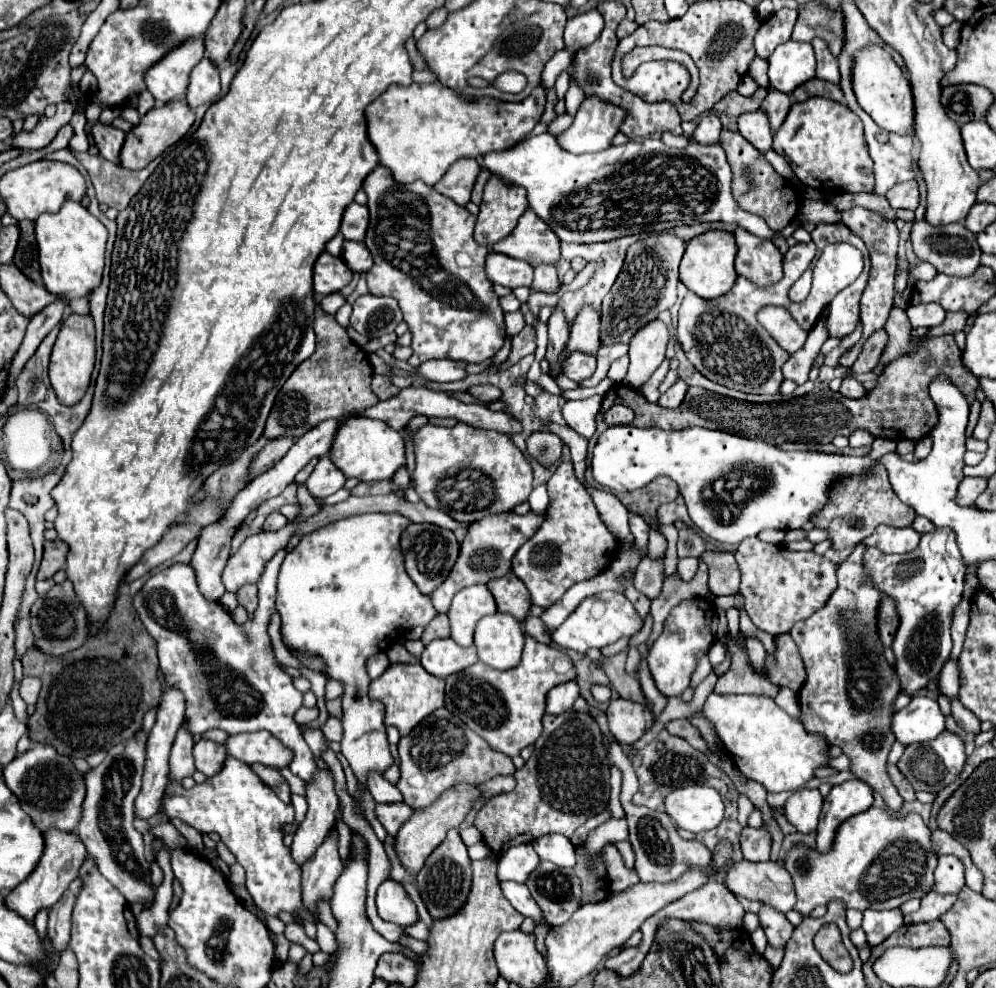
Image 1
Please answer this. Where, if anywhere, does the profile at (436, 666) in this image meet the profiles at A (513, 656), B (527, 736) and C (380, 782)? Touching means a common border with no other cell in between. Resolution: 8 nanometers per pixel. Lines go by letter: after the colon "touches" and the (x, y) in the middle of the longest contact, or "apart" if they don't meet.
A: touches (476, 651)
B: touches (462, 669)
C: apart

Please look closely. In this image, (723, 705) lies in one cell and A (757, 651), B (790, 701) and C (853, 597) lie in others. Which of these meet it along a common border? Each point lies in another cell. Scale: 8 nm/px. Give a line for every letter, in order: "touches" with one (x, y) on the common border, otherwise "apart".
A: apart
B: touches (785, 711)
C: touches (814, 733)

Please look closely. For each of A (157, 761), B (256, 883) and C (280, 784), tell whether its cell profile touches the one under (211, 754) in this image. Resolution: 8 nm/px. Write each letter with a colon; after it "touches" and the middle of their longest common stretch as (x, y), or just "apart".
A: apart
B: touches (221, 768)
C: apart

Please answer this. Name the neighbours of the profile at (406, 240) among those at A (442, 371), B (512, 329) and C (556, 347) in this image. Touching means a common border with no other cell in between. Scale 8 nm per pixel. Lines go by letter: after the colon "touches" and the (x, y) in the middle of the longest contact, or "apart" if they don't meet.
A: touches (442, 358)
B: touches (504, 325)
C: apart

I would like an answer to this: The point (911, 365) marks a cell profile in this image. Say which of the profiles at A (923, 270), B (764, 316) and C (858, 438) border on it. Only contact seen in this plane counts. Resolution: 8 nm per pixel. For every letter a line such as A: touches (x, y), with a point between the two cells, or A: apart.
A: apart
B: apart
C: touches (863, 429)

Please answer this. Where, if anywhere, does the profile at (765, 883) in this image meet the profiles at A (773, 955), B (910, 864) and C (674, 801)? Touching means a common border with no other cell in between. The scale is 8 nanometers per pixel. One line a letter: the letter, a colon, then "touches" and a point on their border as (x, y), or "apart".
A: apart
B: touches (792, 883)
C: apart

